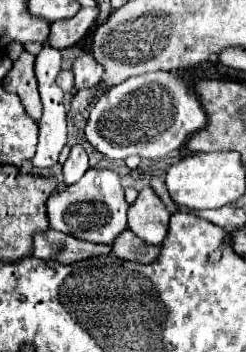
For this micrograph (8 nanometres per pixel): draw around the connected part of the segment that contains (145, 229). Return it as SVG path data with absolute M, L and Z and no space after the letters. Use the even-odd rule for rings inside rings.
M144 187L128 209L128 227L150 245L160 245L168 231L170 213L152 187Z

